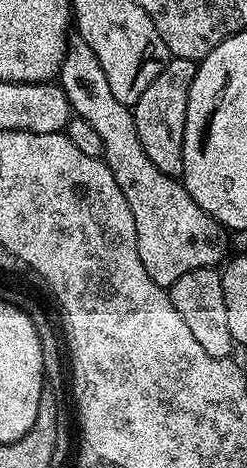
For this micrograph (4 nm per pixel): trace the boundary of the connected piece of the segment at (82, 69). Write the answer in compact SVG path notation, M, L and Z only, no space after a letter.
M76 32L70 33L65 44L59 84L67 96L70 111L87 120L103 140L103 161L111 176L115 176L115 184L119 184L123 196L127 196L131 216L135 216L139 260L143 260L147 276L151 276L155 284L168 288L179 280L179 276L195 272L195 268L224 263L231 250L230 231L191 200L184 181L159 172L159 168L151 164L147 152L143 152L143 144L139 144L132 109L115 100L107 76L103 68L99 68L95 52L91 52L91 44Z

